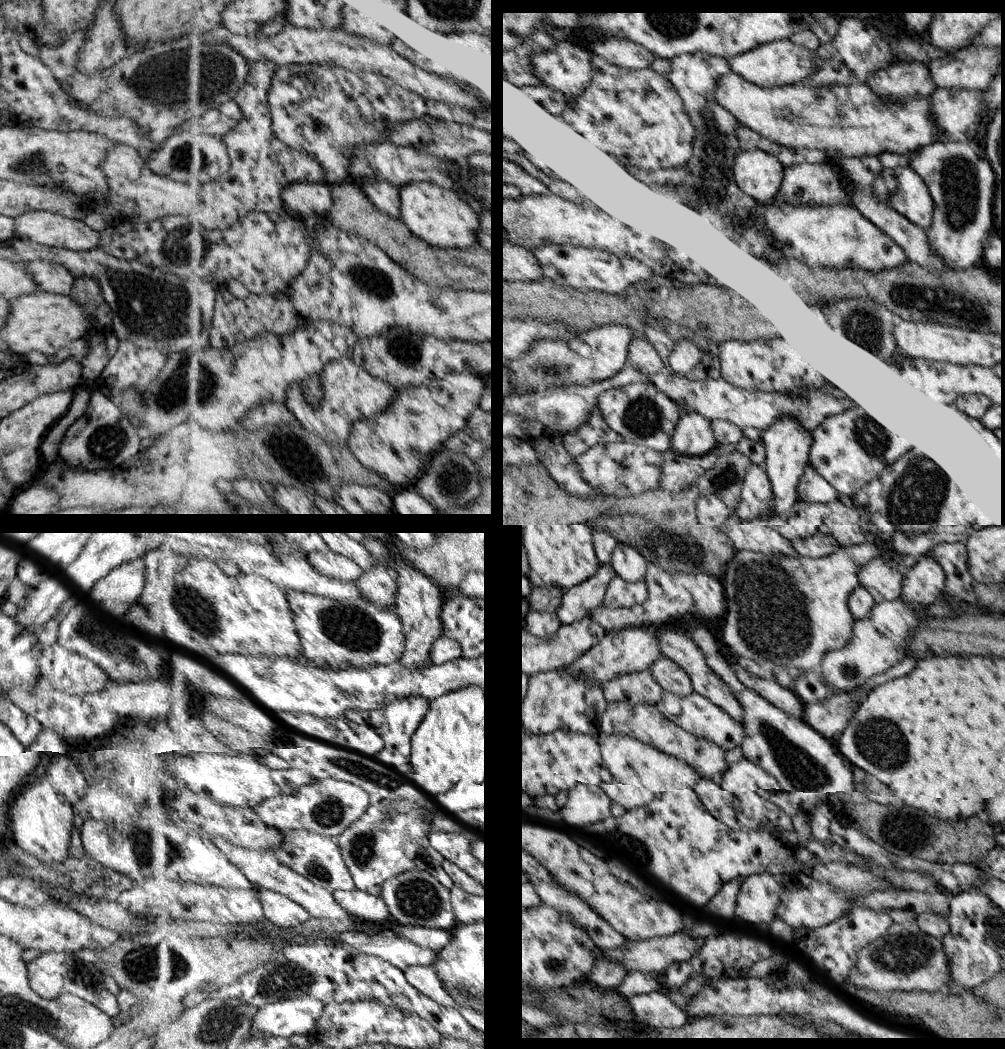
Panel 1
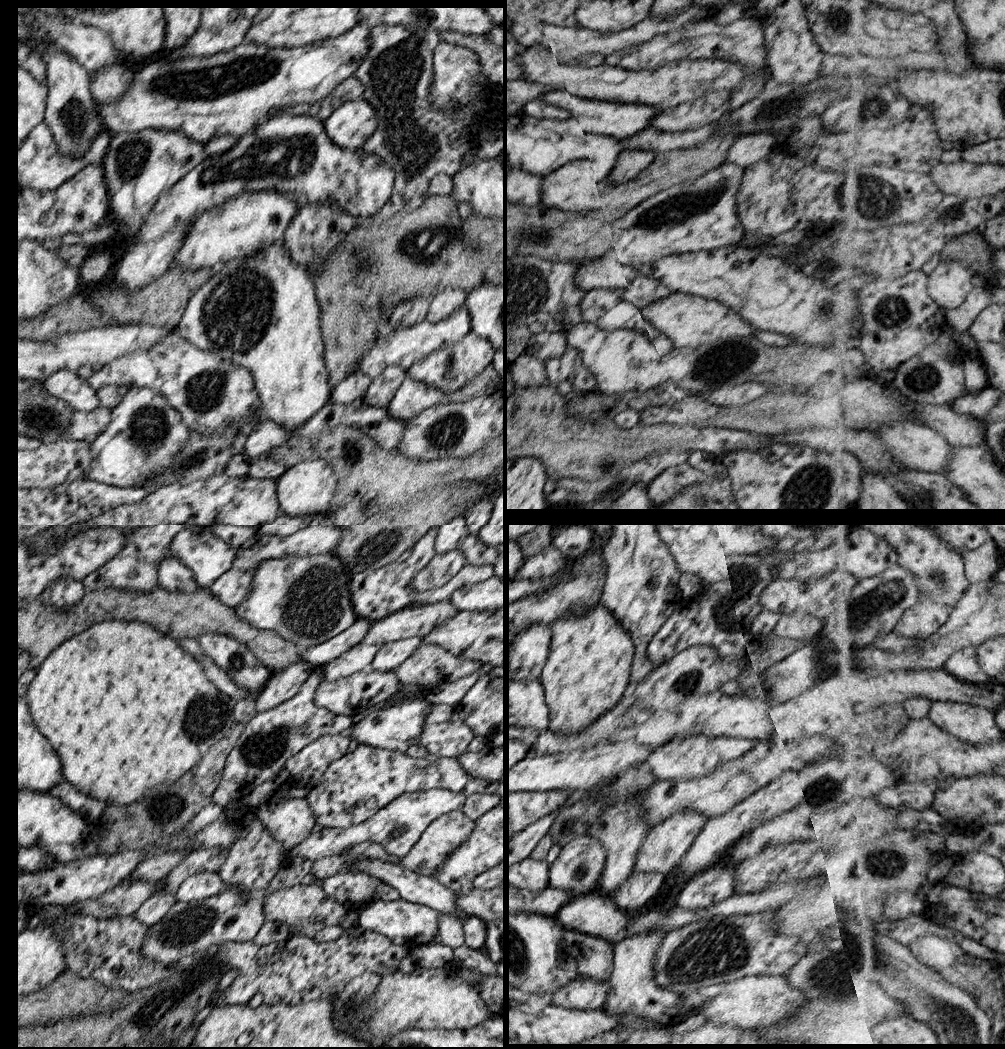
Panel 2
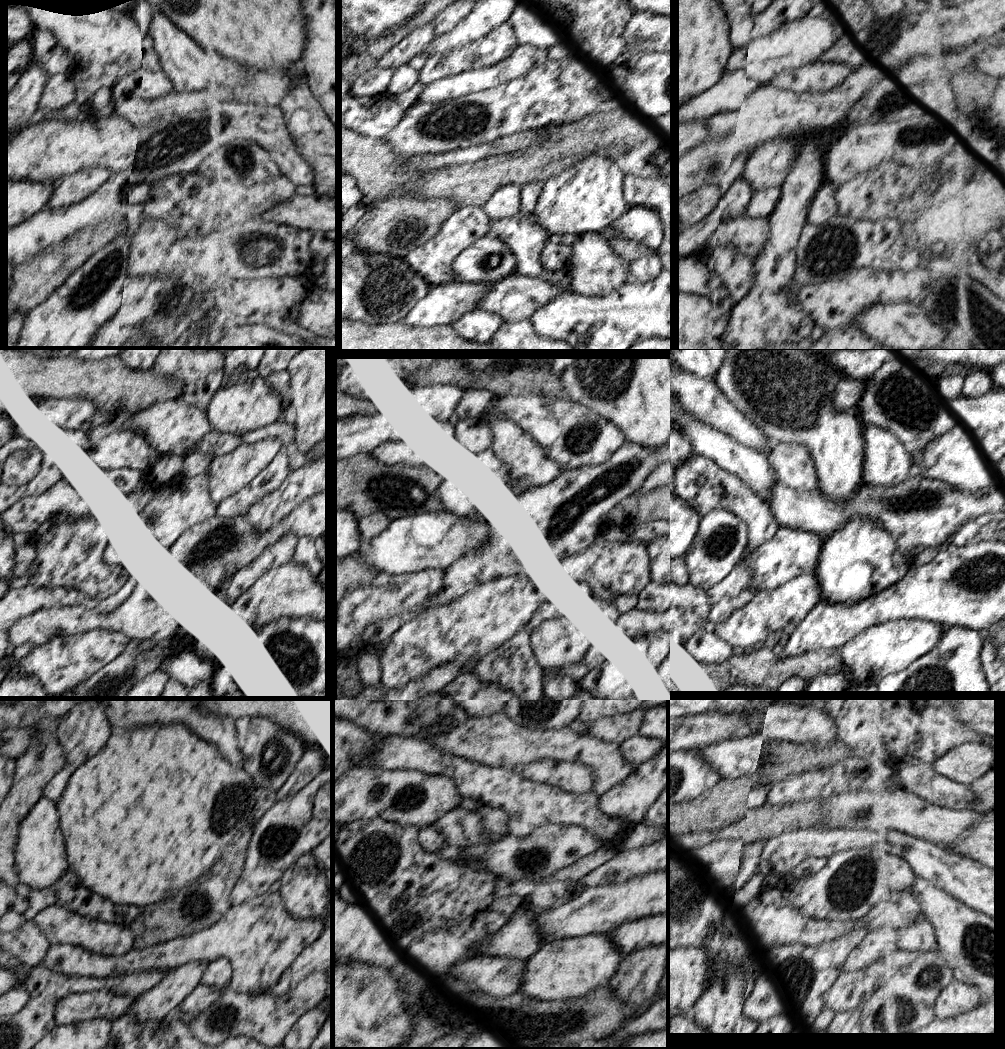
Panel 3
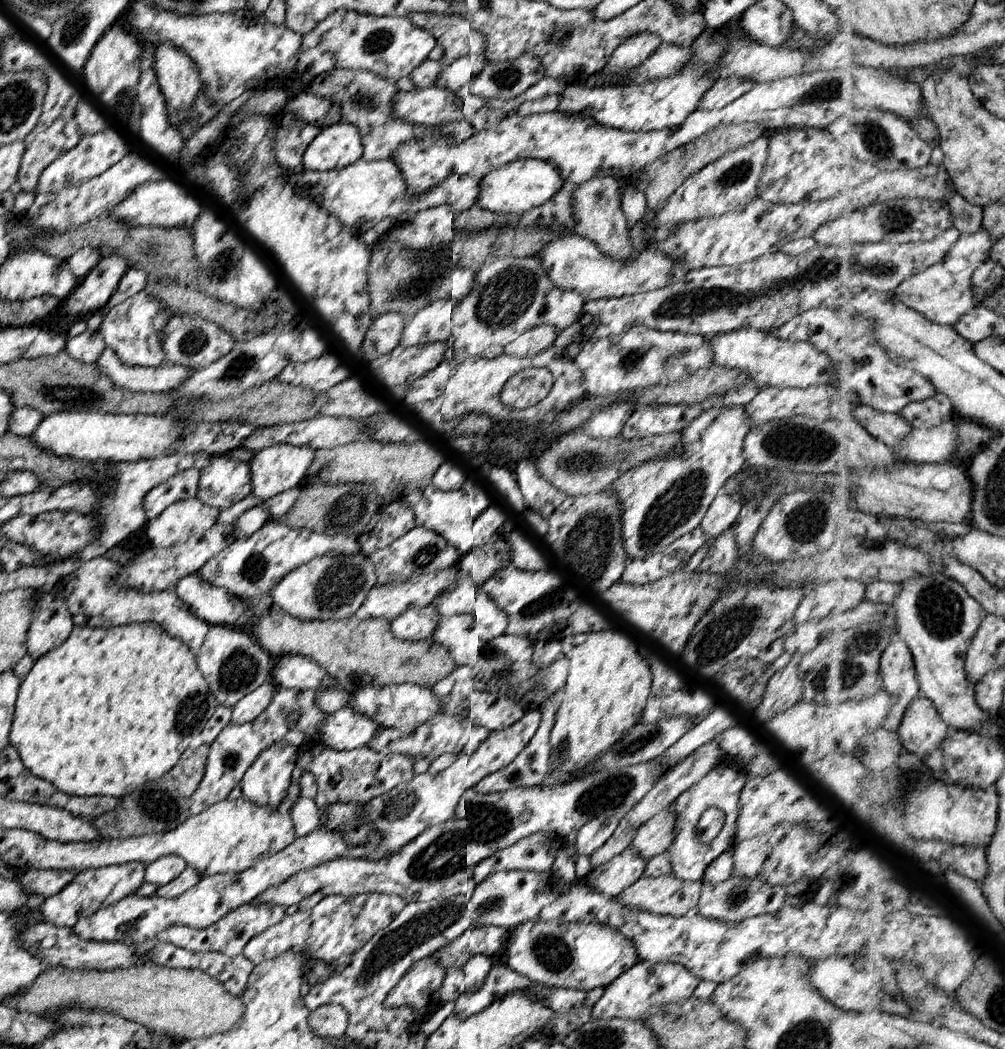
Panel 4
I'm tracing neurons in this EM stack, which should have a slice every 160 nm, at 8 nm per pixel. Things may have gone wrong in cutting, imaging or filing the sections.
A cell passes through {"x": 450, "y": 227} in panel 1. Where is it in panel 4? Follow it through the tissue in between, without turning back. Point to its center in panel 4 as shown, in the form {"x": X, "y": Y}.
{"x": 517, "y": 187}

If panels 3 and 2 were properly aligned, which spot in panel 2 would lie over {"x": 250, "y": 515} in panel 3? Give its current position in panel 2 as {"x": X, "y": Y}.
{"x": 498, "y": 818}

